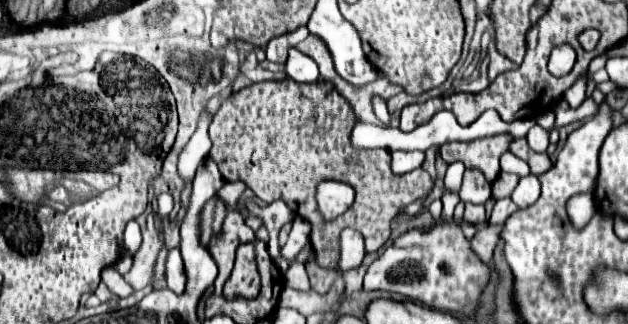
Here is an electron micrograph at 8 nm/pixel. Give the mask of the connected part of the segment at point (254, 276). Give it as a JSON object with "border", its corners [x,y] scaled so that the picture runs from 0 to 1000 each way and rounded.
{"border":[[[401,753],[376,772],[376,815],[355,889],[360,926],[408,920],[414,907],[414,840],[408,827],[408,778]]]}

